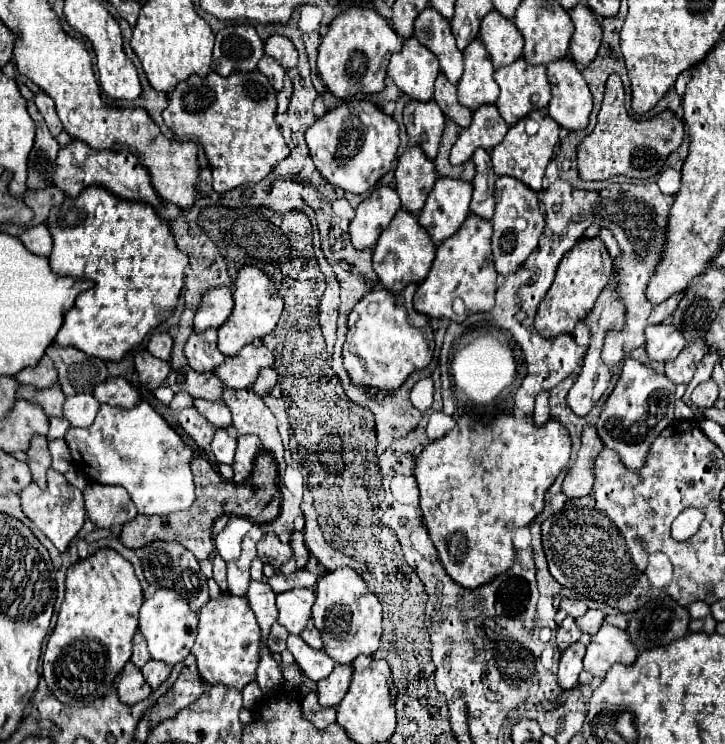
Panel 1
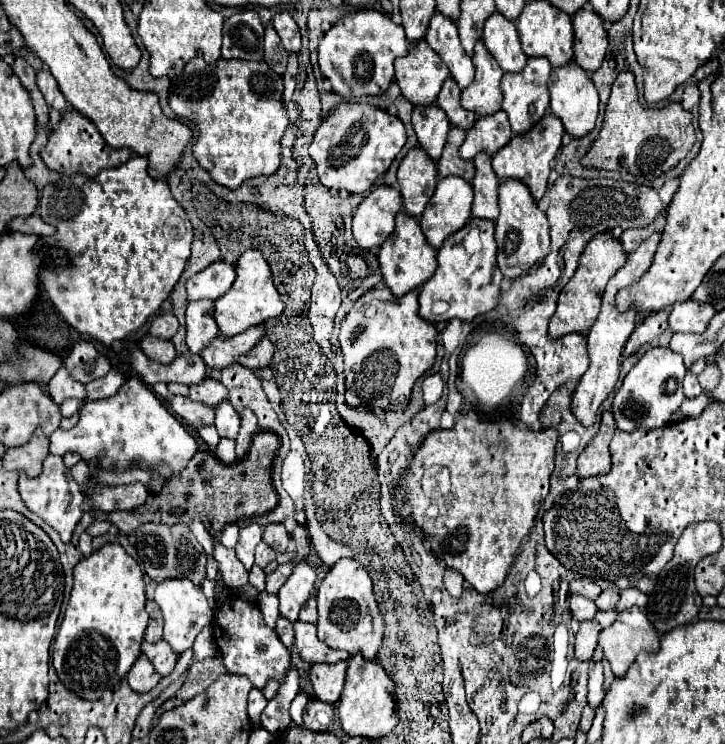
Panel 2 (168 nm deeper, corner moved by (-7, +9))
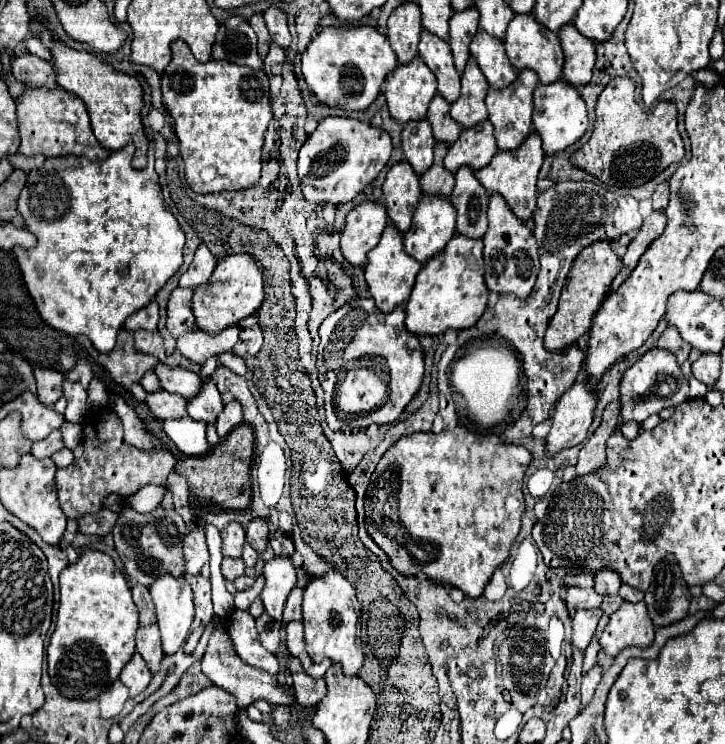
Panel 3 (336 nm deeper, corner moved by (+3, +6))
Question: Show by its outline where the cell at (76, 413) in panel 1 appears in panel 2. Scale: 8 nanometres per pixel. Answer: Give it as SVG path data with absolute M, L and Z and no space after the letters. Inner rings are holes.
M64 367L54 375L54 379L50 379L48 393L56 405L64 403L66 399L78 399L80 403L86 401L86 387L74 379L70 379L70 375Z

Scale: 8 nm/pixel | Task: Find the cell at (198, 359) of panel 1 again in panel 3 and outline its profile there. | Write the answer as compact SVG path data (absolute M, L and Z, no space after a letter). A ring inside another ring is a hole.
M174 288L168 298L168 310L166 310L166 328L168 332L178 338L180 334L186 334L194 328L194 314L190 310L192 302L192 288Z

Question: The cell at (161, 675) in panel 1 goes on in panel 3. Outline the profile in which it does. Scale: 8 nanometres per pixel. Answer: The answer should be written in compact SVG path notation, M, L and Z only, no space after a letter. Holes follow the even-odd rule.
M156 624L152 626L140 626L136 632L136 652L146 660L148 668L156 672L160 668L160 662L164 658L162 642L160 642L160 630Z

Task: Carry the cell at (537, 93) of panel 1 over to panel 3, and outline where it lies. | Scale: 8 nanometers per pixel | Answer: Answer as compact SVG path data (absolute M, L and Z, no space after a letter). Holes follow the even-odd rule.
M520 70L514 84L504 90L490 90L486 96L488 120L494 126L494 136L498 150L516 150L532 132L532 92L538 84L536 72Z

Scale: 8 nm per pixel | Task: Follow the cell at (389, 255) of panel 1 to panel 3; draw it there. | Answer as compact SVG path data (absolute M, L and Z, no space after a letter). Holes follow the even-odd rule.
M392 224L386 226L380 242L368 252L368 264L364 268L366 284L368 284L368 290L378 306L378 310L392 312L396 306L402 306L408 300L408 294L412 292L414 280L416 280L416 274L420 272L420 268L422 268L422 264L404 252L402 236L398 234L398 230Z

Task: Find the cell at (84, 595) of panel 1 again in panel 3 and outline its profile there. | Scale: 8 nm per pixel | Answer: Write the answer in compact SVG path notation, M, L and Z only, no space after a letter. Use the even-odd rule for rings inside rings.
M86 550L76 564L60 574L60 608L56 630L48 644L48 672L52 684L76 700L98 698L134 654L134 636L138 630L138 610L132 602L126 576L116 570L110 556Z

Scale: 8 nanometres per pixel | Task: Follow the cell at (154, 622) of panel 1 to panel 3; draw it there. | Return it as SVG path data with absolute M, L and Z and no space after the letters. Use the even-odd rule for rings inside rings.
M164 574L150 586L150 594L156 604L162 648L166 654L174 654L186 642L194 620L192 588L184 578Z

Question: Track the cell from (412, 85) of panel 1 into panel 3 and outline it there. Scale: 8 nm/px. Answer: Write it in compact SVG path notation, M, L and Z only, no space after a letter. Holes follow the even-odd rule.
M416 56L408 66L396 66L392 74L386 76L384 96L390 116L398 124L412 120L424 120L430 100L436 96L436 78L424 66L422 58Z

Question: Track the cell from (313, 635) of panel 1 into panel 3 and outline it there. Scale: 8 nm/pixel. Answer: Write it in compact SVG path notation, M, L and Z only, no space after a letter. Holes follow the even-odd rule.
M294 588L286 600L286 606L284 606L284 614L282 614L282 624L290 622L290 620L302 620L302 590L300 588Z

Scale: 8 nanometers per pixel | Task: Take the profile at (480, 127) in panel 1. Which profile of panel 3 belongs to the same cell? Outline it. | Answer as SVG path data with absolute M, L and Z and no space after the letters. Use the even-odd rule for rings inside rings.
M486 120L480 126L462 130L460 138L450 146L444 166L450 172L456 172L460 166L470 166L472 170L484 168L492 156L498 152L492 124Z

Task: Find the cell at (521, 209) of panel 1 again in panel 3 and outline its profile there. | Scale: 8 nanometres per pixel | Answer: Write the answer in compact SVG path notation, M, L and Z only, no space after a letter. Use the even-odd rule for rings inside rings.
M490 196L490 208L488 208L488 230L482 238L484 242L484 282L486 288L498 294L514 294L520 300L526 300L528 294L534 288L538 270L540 270L540 260L538 260L538 244L532 234L532 230L520 222L500 198Z

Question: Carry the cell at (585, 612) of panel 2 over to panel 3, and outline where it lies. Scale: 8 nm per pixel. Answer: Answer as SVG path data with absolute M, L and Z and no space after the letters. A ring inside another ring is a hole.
M568 588L566 594L566 604L570 610L580 610L580 608L596 608L604 600L602 594L598 594L594 588Z

